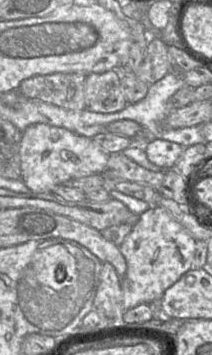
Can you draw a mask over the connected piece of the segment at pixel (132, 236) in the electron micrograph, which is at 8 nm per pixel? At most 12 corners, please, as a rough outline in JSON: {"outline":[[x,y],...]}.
{"outline":[[152,205],[119,246],[123,309],[160,301],[196,239]]}

